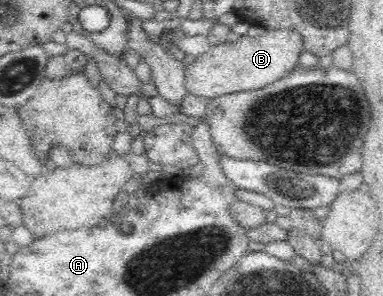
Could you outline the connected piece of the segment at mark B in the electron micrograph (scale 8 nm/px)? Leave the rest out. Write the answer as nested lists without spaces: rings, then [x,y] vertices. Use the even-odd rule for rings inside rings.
[[[265,29],[258,37],[238,36],[236,42],[226,40],[210,46],[207,52],[198,56],[185,67],[185,89],[188,94],[207,100],[217,96],[258,90],[287,76],[299,66],[299,54],[304,51],[303,37],[296,30]]]

